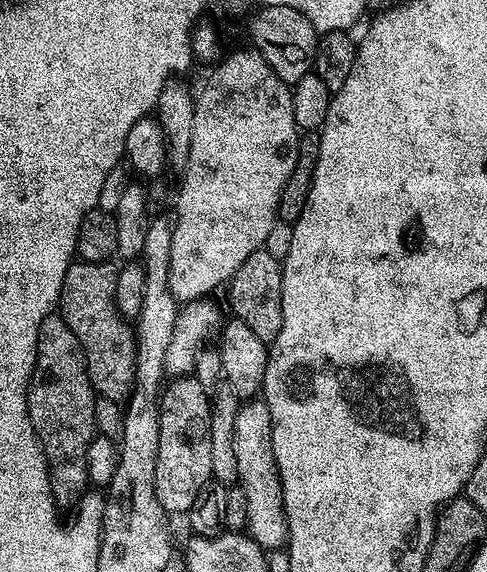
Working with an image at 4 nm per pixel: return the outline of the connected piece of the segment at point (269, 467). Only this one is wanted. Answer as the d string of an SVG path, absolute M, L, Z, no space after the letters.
M249 398L238 407L235 414L235 430L233 431L235 446L235 463L239 469L237 484L243 490L243 498L247 498L247 535L264 550L284 549L287 544L289 531L285 518L285 507L281 494L281 483L277 474L277 463L271 442L271 410L264 398Z

